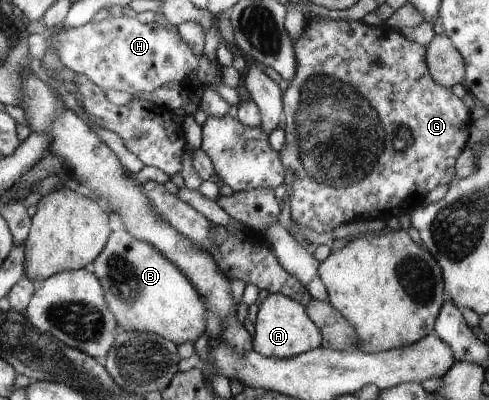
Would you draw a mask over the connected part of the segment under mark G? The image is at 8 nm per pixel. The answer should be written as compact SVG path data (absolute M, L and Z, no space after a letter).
M315 16L306 18L304 30L298 42L293 42L296 54L297 72L290 82L289 88L283 93L283 110L286 126L286 145L280 154L283 166L296 171L296 178L292 184L290 195L291 219L293 222L317 233L329 233L344 223L357 221L387 221L393 217L401 217L414 212L416 206L424 204L425 197L438 186L450 185L456 180L456 160L466 148L470 138L472 118L463 100L457 98L450 88L436 83L427 67L427 48L407 40L402 32L394 31L385 26L376 27L364 21L331 20Z

